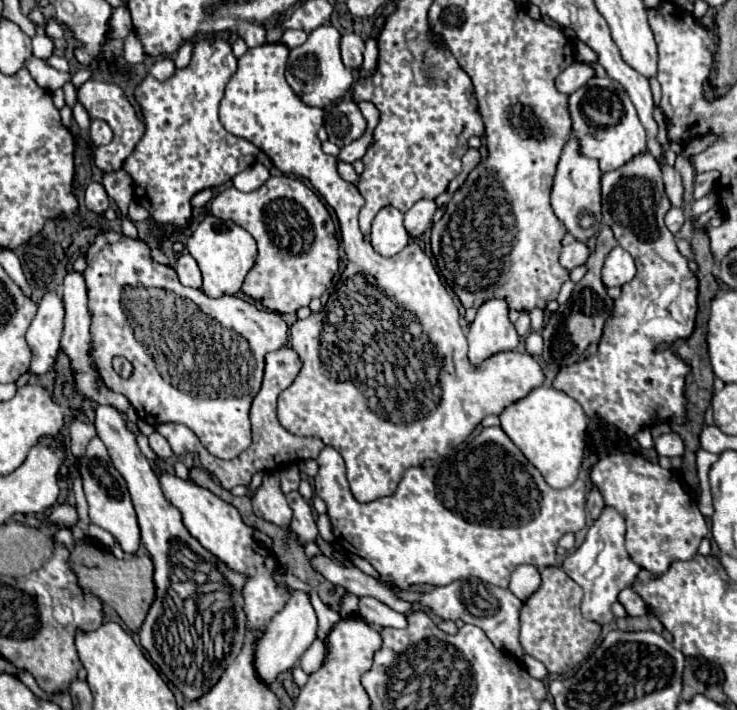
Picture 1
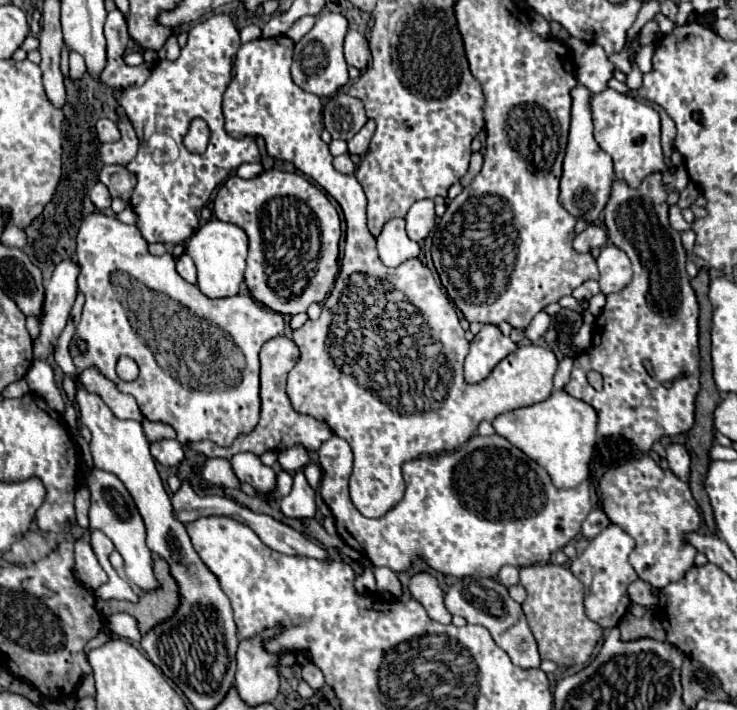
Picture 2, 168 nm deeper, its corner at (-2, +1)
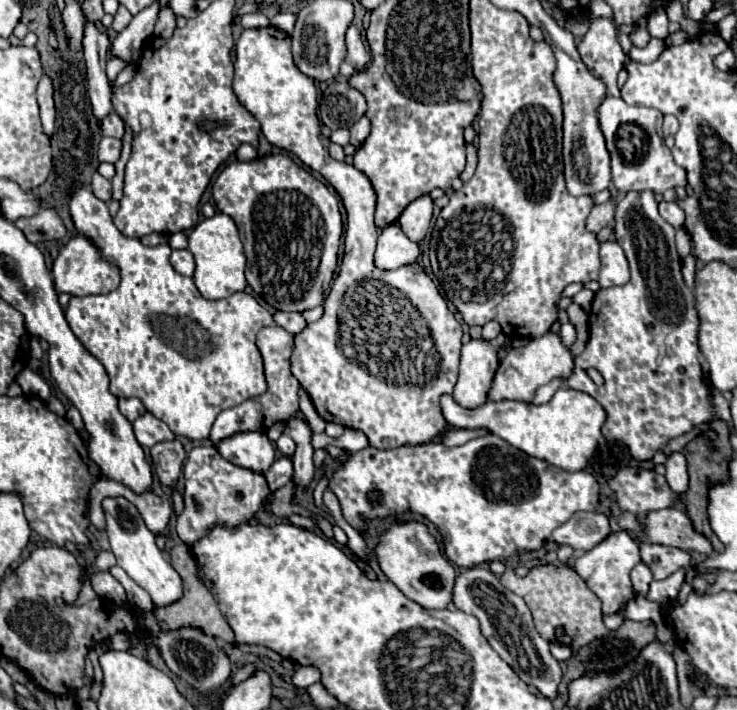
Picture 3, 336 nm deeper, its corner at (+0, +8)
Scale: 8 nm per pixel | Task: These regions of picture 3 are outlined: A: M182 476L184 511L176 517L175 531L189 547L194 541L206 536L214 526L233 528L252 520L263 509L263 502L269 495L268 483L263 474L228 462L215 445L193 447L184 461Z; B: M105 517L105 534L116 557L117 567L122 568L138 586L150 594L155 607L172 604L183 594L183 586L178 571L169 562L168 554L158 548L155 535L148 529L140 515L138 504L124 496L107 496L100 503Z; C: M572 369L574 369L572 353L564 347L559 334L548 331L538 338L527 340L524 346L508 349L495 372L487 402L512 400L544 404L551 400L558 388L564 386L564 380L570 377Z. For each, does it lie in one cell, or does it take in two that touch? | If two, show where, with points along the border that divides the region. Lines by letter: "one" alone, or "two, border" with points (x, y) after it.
A: one
B: one
C: two, border (564, 379), (555, 377), (542, 384), (536, 390), (531, 401)

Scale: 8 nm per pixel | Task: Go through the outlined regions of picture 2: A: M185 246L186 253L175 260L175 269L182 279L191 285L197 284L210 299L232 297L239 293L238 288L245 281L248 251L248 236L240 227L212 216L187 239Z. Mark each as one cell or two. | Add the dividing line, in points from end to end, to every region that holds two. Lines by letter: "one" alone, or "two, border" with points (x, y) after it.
A: two, border (186, 252), (195, 264), (197, 283)

